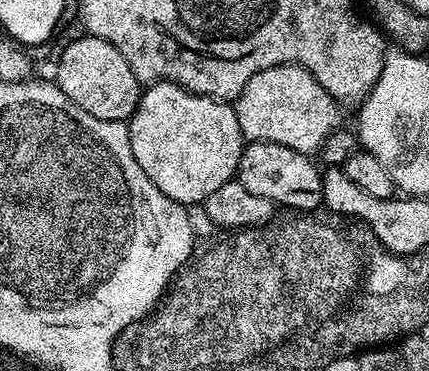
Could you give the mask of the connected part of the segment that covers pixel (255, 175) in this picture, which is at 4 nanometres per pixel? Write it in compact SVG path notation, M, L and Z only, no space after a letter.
M247 142L242 148L236 182L244 185L248 193L256 193L256 197L268 197L268 201L279 208L289 209L294 213L317 212L323 206L322 171L314 161L311 156L301 155L284 145Z

